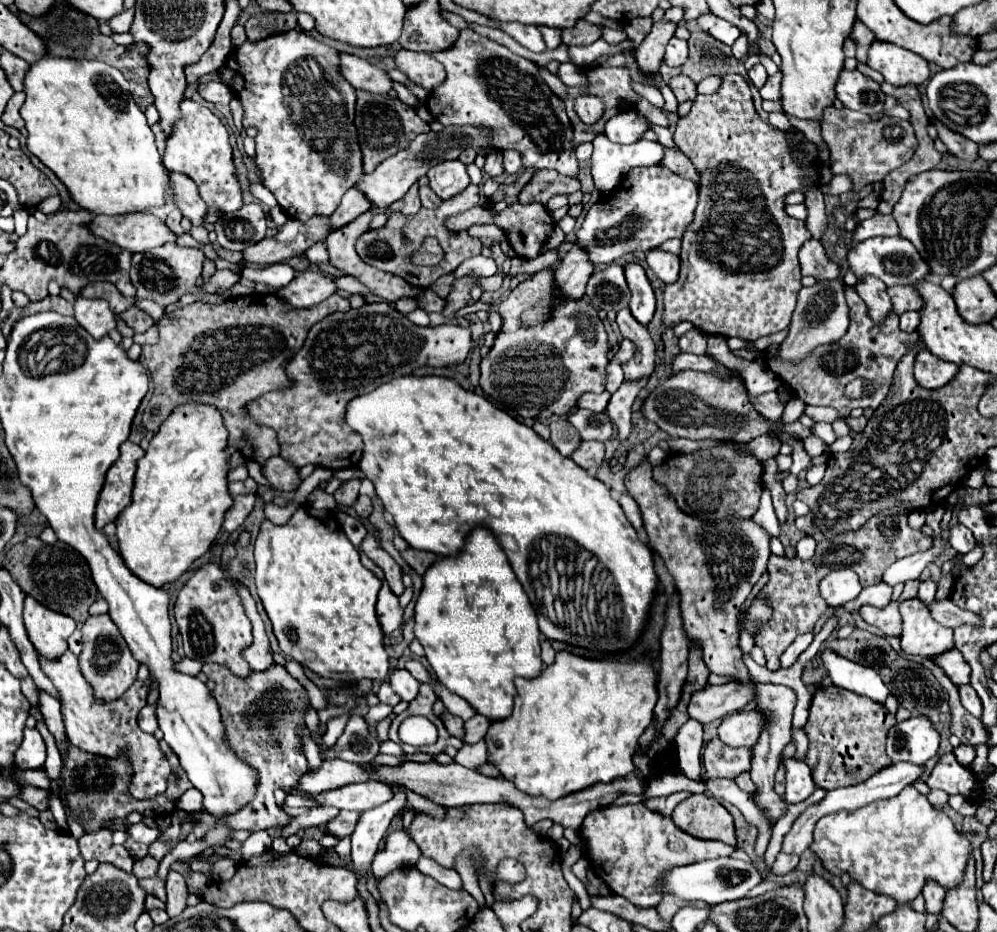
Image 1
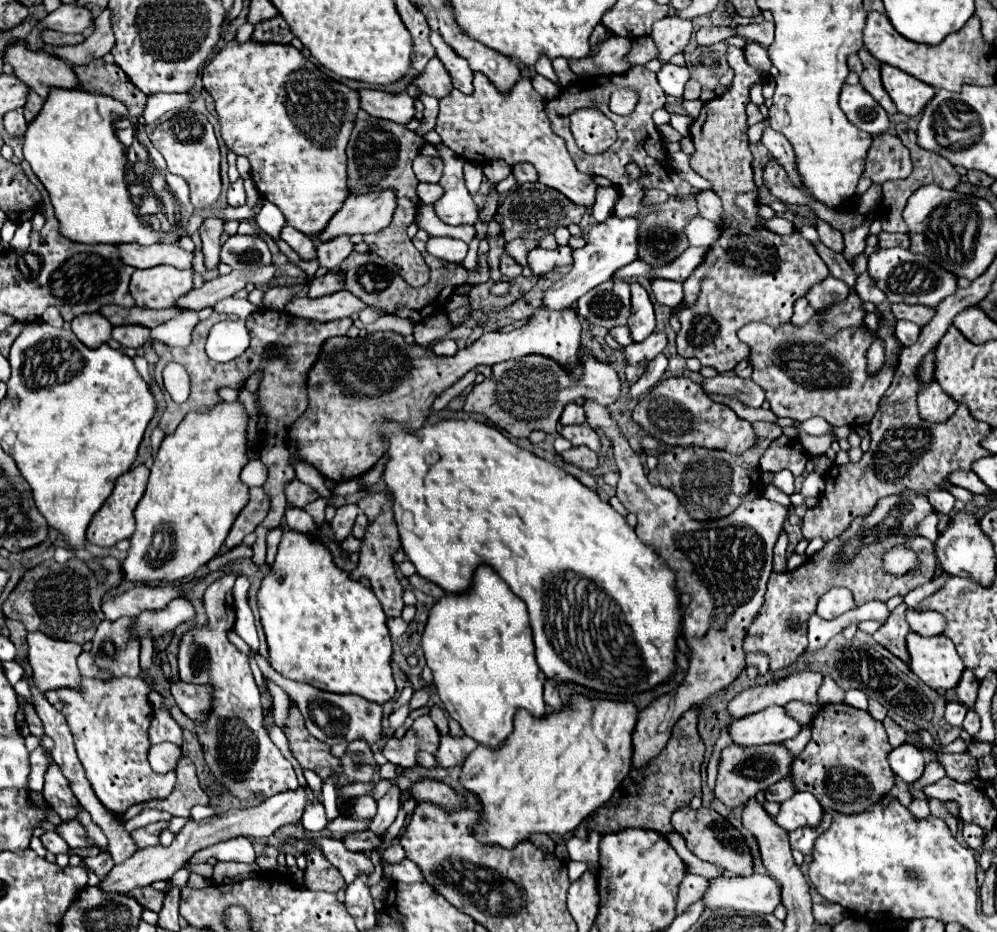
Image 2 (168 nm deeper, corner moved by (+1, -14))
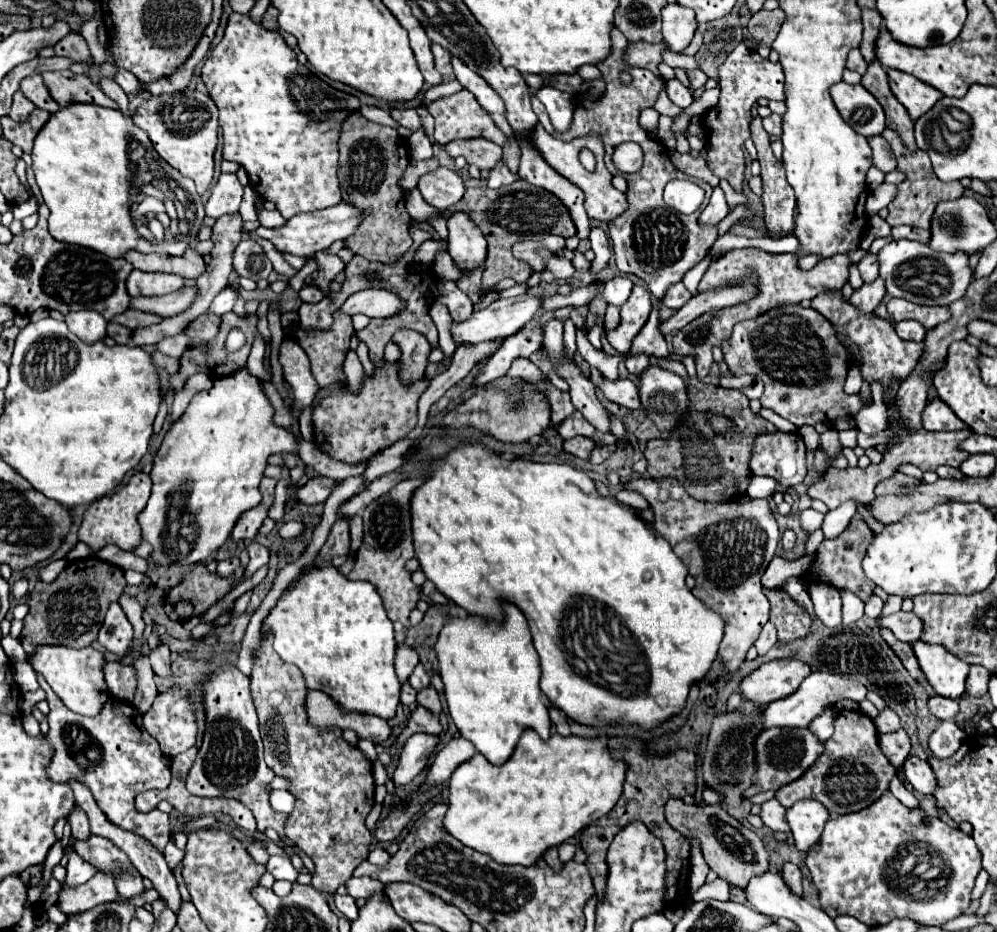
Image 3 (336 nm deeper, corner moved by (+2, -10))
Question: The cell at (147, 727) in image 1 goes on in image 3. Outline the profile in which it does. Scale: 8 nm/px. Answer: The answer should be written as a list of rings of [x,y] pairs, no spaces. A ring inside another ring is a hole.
[[[173,686],[171,690],[157,694],[153,708],[147,714],[143,714],[143,726],[159,742],[159,748],[161,748],[163,756],[167,756],[167,758],[173,758],[173,756],[185,752],[187,748],[195,746],[197,722],[195,722],[195,708],[189,700],[187,690],[179,690],[177,686]]]

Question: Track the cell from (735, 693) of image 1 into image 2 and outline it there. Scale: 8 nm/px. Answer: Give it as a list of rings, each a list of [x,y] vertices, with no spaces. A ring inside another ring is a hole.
[[[804,670],[804,672],[794,672],[778,682],[752,686],[728,702],[728,714],[736,720],[756,714],[772,704],[784,706],[790,700],[818,704],[818,690],[822,686],[822,680],[824,680],[822,674]]]

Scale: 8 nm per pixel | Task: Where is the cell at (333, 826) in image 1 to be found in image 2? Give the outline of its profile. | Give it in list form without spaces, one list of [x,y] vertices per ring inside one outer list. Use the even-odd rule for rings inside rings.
[[[352,832],[352,834],[346,834],[342,842],[352,852],[366,852],[380,846],[380,838],[372,832]]]

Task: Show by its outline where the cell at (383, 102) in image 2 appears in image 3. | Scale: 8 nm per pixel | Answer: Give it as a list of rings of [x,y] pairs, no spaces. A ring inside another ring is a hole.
[[[391,108],[391,116],[393,116],[393,120],[397,120],[403,128],[407,128],[411,132],[417,132],[417,130],[423,128],[423,122],[421,122],[419,114],[413,108],[405,108],[405,110]]]

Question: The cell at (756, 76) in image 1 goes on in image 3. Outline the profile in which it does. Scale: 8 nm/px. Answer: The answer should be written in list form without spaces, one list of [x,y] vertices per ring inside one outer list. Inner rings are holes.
[[[753,118],[751,122],[751,138],[759,152],[759,164],[761,164],[761,180],[763,180],[763,208],[765,208],[765,228],[769,232],[769,238],[783,238],[789,232],[793,232],[793,210],[795,210],[795,196],[793,188],[787,184],[787,178],[783,176],[783,162],[779,162],[771,152],[771,138],[765,132],[761,118]]]

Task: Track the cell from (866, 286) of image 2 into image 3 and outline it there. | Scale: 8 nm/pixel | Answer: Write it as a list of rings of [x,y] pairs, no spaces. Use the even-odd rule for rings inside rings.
[[[867,252],[867,256],[859,260],[857,268],[861,272],[863,282],[871,282],[871,280],[875,280],[879,276],[879,262],[877,262],[877,256],[871,254],[871,252]]]

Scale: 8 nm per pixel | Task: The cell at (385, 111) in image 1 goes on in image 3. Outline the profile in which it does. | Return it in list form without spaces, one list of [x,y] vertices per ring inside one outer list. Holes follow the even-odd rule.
[[[359,112],[347,116],[339,136],[339,184],[343,200],[363,212],[363,222],[345,240],[345,248],[353,254],[391,264],[411,246],[409,212],[405,208],[407,192],[399,186],[407,164],[407,144],[395,128],[369,122]]]

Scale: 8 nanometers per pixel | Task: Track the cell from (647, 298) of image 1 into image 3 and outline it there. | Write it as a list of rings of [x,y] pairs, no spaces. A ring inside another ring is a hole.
[[[633,286],[627,304],[623,304],[621,308],[619,326],[605,334],[609,344],[619,354],[627,354],[631,350],[631,340],[639,334],[639,330],[647,322],[649,312],[651,312],[651,294],[643,286]]]

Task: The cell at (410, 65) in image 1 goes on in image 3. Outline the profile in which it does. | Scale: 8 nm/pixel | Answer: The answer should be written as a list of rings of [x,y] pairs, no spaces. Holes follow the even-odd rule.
[[[431,44],[431,48],[433,48],[433,56],[435,56],[435,68],[443,76],[449,76],[453,72],[453,68],[451,68],[451,54],[439,44]]]

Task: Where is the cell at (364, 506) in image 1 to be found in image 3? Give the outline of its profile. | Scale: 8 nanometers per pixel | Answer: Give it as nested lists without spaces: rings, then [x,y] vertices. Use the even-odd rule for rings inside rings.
[[[359,516],[349,520],[349,534],[351,534],[351,552],[357,552],[361,540],[363,540],[363,522]]]

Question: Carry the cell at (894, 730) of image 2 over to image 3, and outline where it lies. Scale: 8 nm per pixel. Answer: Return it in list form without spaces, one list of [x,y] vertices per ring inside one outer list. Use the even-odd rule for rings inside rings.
[[[903,728],[891,734],[879,734],[879,746],[895,768],[901,766],[903,760],[909,756],[909,736]]]

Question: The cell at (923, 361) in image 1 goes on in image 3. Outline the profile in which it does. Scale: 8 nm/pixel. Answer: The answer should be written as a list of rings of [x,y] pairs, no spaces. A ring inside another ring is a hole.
[[[935,398],[923,410],[923,428],[929,432],[939,432],[939,430],[963,430],[967,426],[951,412],[951,408],[947,408],[947,404],[943,404],[943,400]]]

